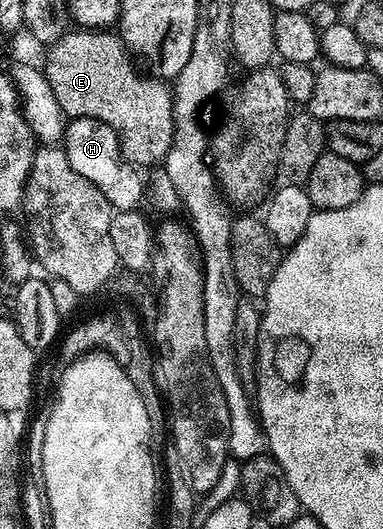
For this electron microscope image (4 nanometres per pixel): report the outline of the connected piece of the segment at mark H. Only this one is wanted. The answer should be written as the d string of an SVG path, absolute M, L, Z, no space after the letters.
M72 119L64 128L62 146L70 166L82 173L86 181L98 185L116 211L130 211L141 206L146 195L146 183L135 166L122 161L120 138L116 132L97 119Z

